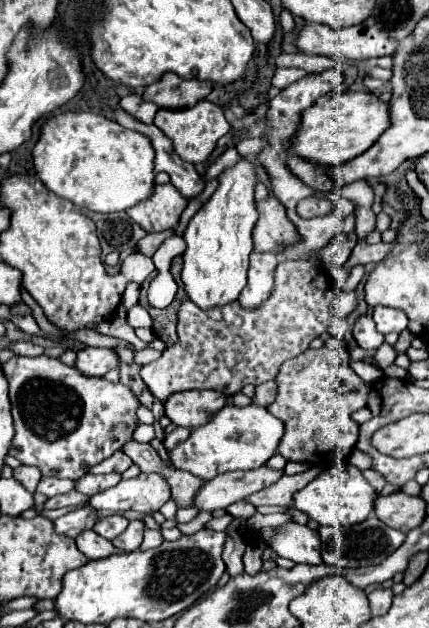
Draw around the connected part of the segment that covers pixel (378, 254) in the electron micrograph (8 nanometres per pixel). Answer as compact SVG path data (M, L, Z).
M359 240L349 259L344 264L344 268L351 271L355 264L377 264L391 252L391 248L393 248L393 242L367 244L365 240Z

